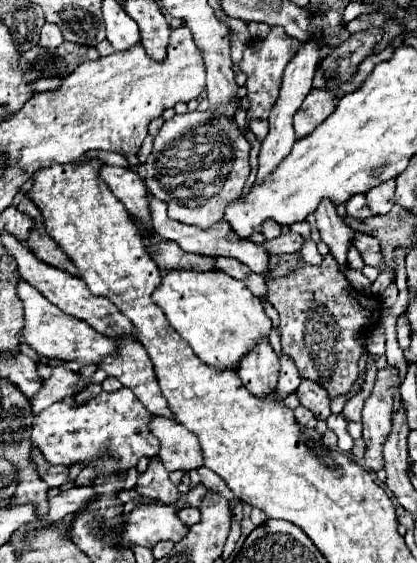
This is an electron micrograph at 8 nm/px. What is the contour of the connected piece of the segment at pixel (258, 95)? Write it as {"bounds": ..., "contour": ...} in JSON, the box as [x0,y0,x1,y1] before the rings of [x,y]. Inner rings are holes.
{"bounds":[240,27,300,121],"contour":[[[272,27],[272,31],[268,33],[268,37],[252,41],[250,47],[244,51],[240,69],[247,76],[245,84],[247,87],[246,97],[250,99],[248,121],[250,119],[268,119],[270,107],[278,99],[278,91],[280,91],[280,83],[282,83],[282,71],[284,71],[286,63],[290,61],[290,55],[294,55],[294,51],[298,51],[298,43],[300,41],[294,39],[294,37],[290,37],[290,35],[286,35],[286,31],[282,31],[282,27]],[[256,73],[260,73],[260,75],[256,75]]]}

